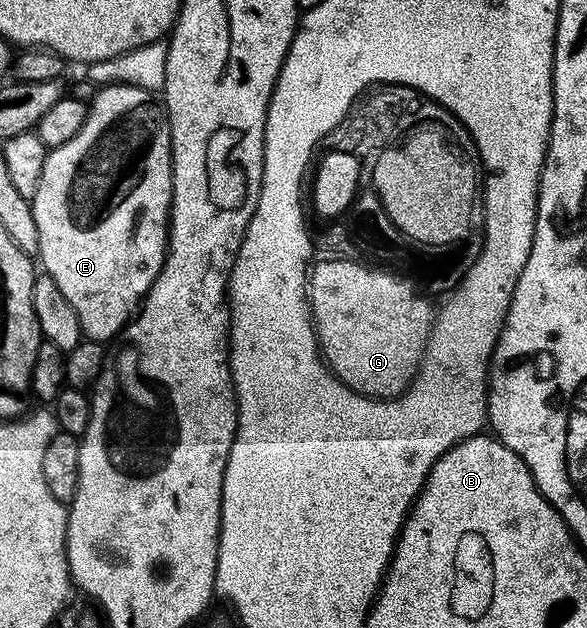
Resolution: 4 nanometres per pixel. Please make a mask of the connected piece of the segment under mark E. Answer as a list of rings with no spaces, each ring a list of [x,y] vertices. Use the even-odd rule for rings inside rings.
[[[105,85],[96,93],[99,94],[95,98],[90,98],[87,118],[81,129],[77,131],[77,135],[73,135],[69,143],[61,143],[61,147],[48,152],[45,167],[41,171],[41,181],[37,183],[37,191],[29,200],[33,219],[37,223],[39,240],[37,257],[41,262],[42,272],[51,277],[53,283],[57,283],[61,295],[69,299],[73,311],[79,316],[84,334],[90,340],[107,343],[110,342],[110,337],[118,338],[140,312],[167,258],[167,231],[171,220],[171,127],[160,102],[158,100],[155,102],[151,98],[154,96],[148,90],[136,85]]]

